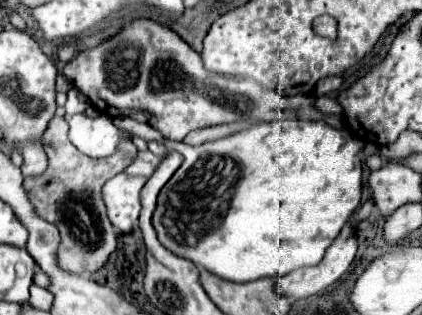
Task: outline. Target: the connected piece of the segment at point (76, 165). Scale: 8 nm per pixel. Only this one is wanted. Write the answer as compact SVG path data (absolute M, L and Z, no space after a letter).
M55 117L49 123L43 135L43 149L49 157L49 167L41 177L27 177L23 185L31 203L35 205L37 215L57 225L61 233L61 245L57 251L59 265L71 273L95 273L107 263L109 255L117 247L117 235L105 213L101 187L105 185L105 181L125 171L125 167L133 163L133 159L137 157L137 149L131 141L123 141L111 157L93 159L83 155L69 141L67 131L69 125L61 117Z

